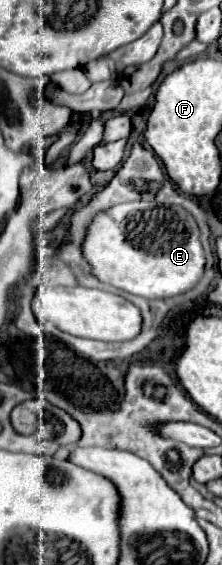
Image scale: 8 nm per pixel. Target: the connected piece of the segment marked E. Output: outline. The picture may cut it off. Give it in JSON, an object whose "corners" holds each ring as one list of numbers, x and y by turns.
{"corners":[[132,200,92,216,82,242,82,256,104,284,144,298,170,298,196,286,204,274,206,258,198,236,198,226,184,208]]}

